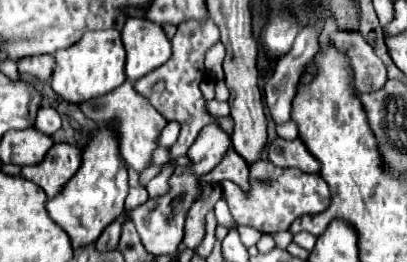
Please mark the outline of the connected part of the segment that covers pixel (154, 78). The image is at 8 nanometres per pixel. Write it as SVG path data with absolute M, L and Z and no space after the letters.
M207 20L207 22L183 22L177 26L177 34L175 38L171 40L173 44L173 54L171 58L159 66L157 70L149 72L145 78L137 80L133 84L133 88L145 96L147 100L151 100L151 106L167 120L175 120L181 124L181 134L177 138L177 142L171 146L171 158L177 158L177 156L185 156L185 152L189 150L189 146L195 142L199 130L207 124L217 124L221 126L221 130L225 132L231 132L233 130L233 122L231 122L231 116L229 118L215 118L207 112L207 106L205 106L205 98L199 90L199 84L203 80L203 60L205 60L205 52L219 40L219 30L217 26Z

